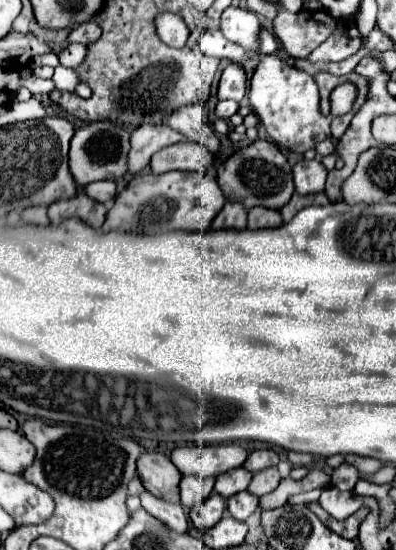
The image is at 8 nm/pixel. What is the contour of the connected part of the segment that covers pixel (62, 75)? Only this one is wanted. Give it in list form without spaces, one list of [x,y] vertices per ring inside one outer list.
[[[59,65],[59,67],[55,67],[53,81],[59,91],[75,91],[75,85],[79,83],[79,73],[75,69]]]

